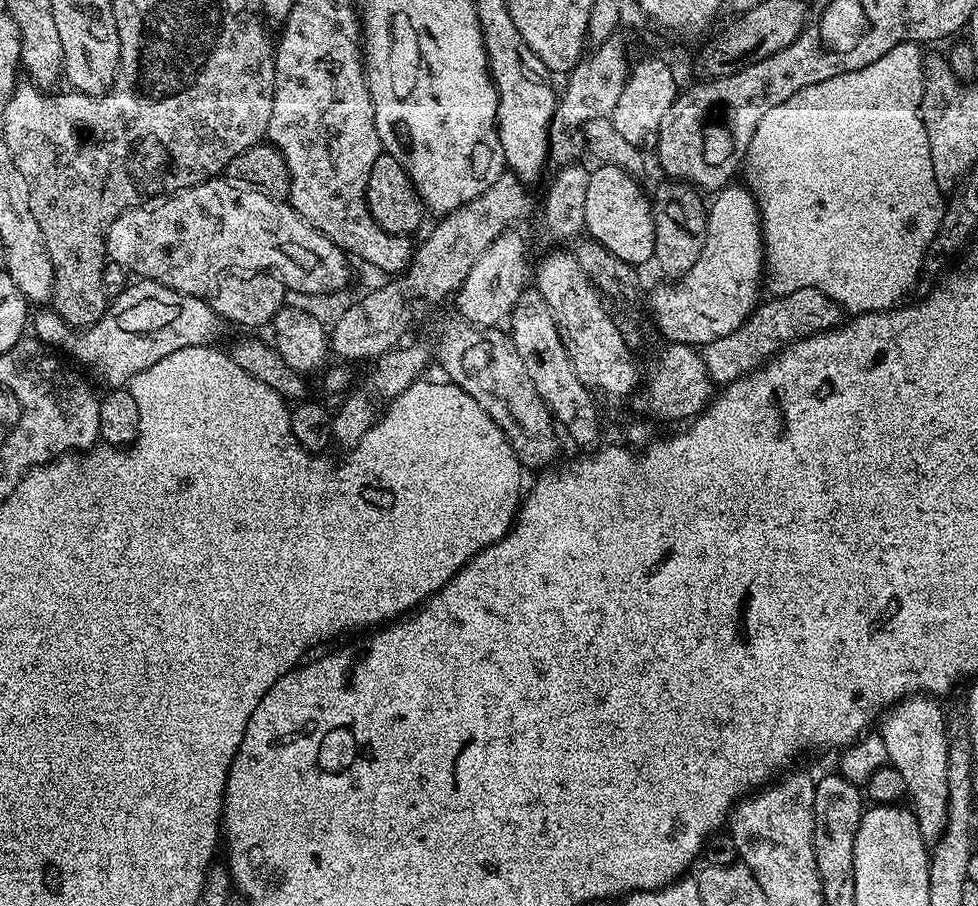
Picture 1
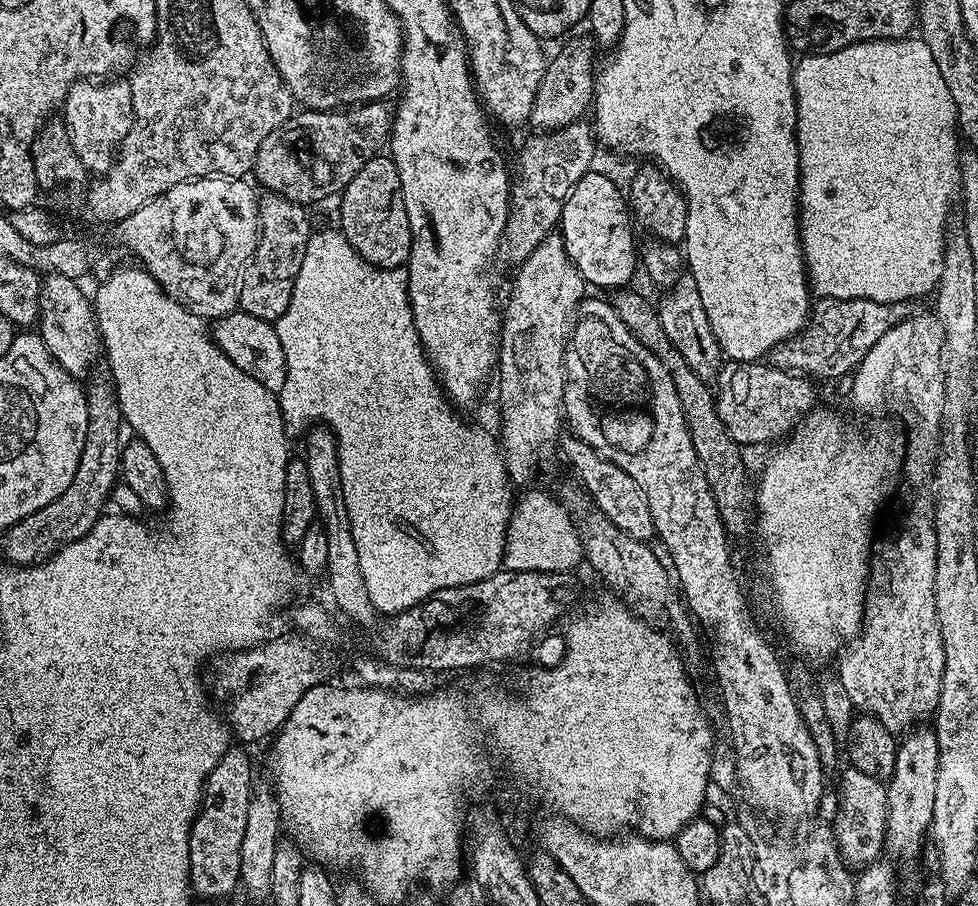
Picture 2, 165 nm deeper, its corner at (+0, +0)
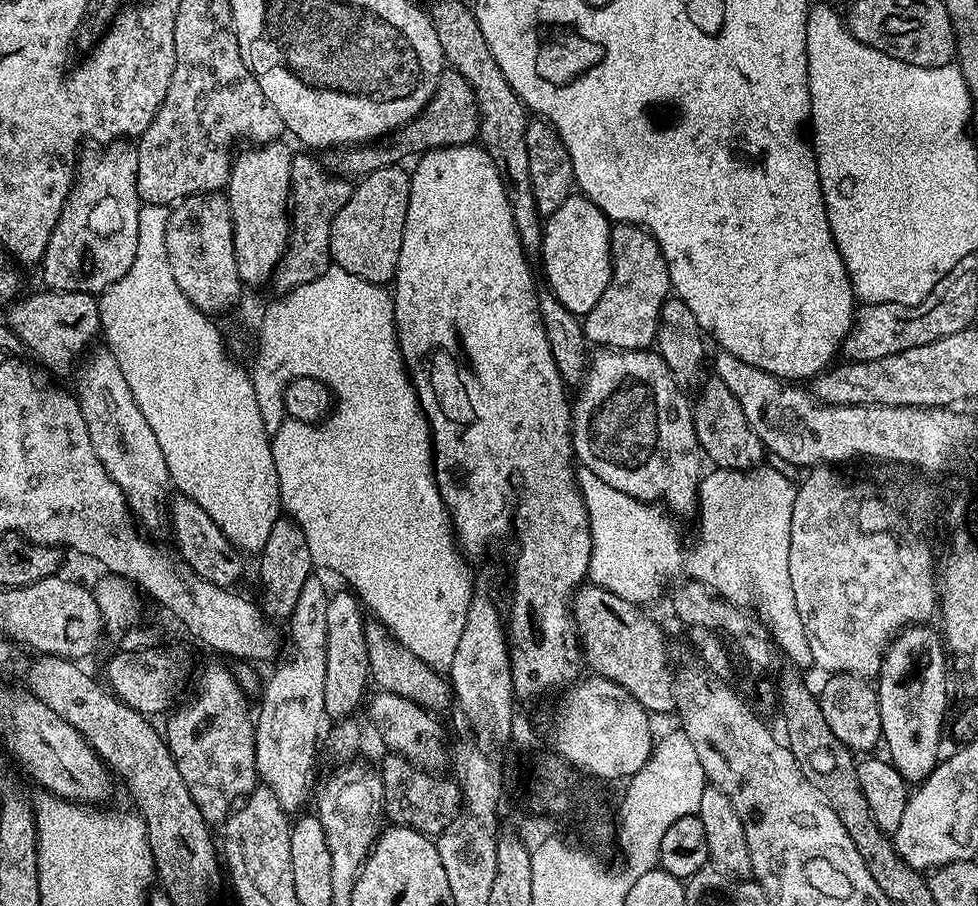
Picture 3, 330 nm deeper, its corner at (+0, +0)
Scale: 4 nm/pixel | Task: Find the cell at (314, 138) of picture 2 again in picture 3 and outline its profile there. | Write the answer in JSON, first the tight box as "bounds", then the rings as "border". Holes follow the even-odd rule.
{"bounds":[330,67,480,178],"border":[[[445,67],[444,72],[438,78],[438,86],[434,90],[430,102],[410,123],[404,125],[402,130],[397,130],[376,143],[365,142],[355,146],[331,149],[330,156],[332,156],[333,164],[331,164],[331,167],[345,178],[363,178],[374,170],[382,170],[383,168],[399,165],[401,162],[404,162],[400,160],[406,159],[407,156],[413,155],[412,157],[415,157],[417,154],[430,152],[433,148],[449,148],[454,144],[473,143],[479,135],[480,115],[478,114],[478,102],[474,98],[474,90],[470,86],[470,82],[466,82],[466,78],[462,78],[462,74],[458,74],[452,68]]]}

